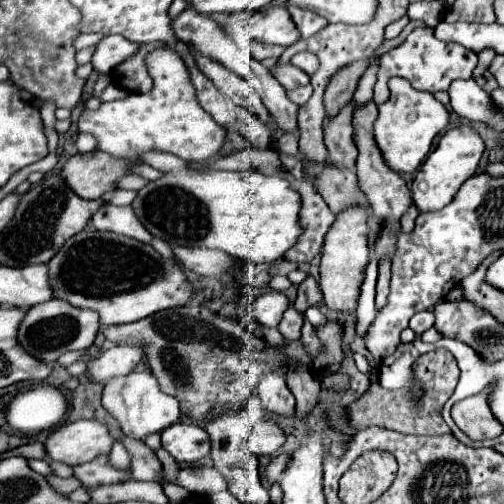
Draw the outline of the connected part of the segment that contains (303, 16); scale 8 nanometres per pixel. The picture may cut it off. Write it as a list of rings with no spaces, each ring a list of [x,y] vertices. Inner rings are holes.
[[[289,5],[287,11],[291,13],[291,17],[293,17],[297,29],[299,29],[301,35],[303,35],[303,39],[307,39],[307,37],[319,33],[323,27],[329,25],[329,21],[327,21],[325,17],[317,15],[317,13],[311,11],[311,9],[303,9],[303,7],[297,7],[297,5]]]

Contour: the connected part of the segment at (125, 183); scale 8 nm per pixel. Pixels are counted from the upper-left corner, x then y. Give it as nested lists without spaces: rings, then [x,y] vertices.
[[[127,175],[127,177],[123,177],[123,179],[119,181],[119,187],[139,191],[139,189],[143,189],[147,183],[149,183],[149,181],[147,181],[145,177],[141,177],[141,175]]]

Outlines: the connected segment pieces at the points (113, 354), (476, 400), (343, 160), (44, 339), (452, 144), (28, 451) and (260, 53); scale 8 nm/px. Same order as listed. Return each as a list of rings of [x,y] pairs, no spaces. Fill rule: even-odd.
[[[113,345],[103,351],[97,359],[89,361],[89,373],[93,381],[107,383],[111,377],[127,375],[135,369],[135,365],[143,359],[143,347],[139,345]]]
[[[489,385],[483,393],[471,397],[471,399],[463,399],[463,401],[455,403],[451,409],[453,421],[471,439],[495,439],[503,433],[501,423],[497,421],[497,417],[493,417],[491,407],[487,403],[491,389],[493,389],[493,385]]]
[[[353,101],[347,103],[335,117],[327,119],[323,127],[323,143],[329,151],[329,161],[333,165],[343,165],[351,169],[357,159],[357,147],[353,143],[353,127],[351,127]]]
[[[57,297],[31,307],[19,327],[19,343],[21,347],[35,355],[45,363],[55,363],[59,355],[67,351],[89,349],[99,331],[99,315],[93,309],[75,309],[67,305],[67,301],[59,301]]]
[[[461,125],[457,129],[449,129],[437,149],[427,157],[427,161],[421,165],[411,191],[413,191],[413,203],[419,211],[439,211],[445,205],[451,203],[451,199],[455,197],[455,193],[459,191],[459,187],[463,185],[463,181],[467,181],[469,177],[475,175],[481,153],[483,153],[483,139],[477,135],[477,131],[469,125]]]
[[[35,441],[35,443],[27,443],[27,445],[21,445],[17,449],[23,449],[23,455],[27,459],[47,459],[47,451],[45,451],[45,445]]]
[[[253,41],[253,43],[251,43],[251,53],[253,53],[259,61],[263,61],[263,59],[267,59],[267,57],[279,57],[279,55],[283,53],[283,47],[281,47],[281,45],[265,45],[265,43]]]

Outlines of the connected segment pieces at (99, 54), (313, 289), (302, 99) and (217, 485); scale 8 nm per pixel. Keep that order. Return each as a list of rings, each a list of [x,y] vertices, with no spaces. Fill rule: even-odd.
[[[107,35],[103,37],[97,45],[95,45],[95,53],[93,53],[93,67],[99,73],[109,73],[111,69],[115,69],[119,63],[123,63],[125,59],[129,59],[135,51],[139,49],[139,45],[127,41],[125,37],[119,35]]]
[[[307,277],[301,285],[299,285],[299,295],[297,295],[297,299],[295,299],[295,309],[301,313],[301,315],[305,315],[305,311],[309,309],[309,307],[321,307],[323,305],[323,295],[321,295],[321,291],[319,291],[319,287],[317,287],[317,281],[313,279],[313,277]]]
[[[305,85],[305,87],[297,87],[297,89],[289,91],[287,95],[291,97],[291,101],[293,101],[293,103],[297,103],[297,105],[305,105],[305,103],[307,103],[307,99],[311,97],[311,93],[313,93],[311,85]]]
[[[205,467],[203,469],[179,469],[175,481],[171,481],[165,475],[165,471],[161,469],[161,481],[181,485],[189,493],[197,493],[197,495],[211,495],[211,493],[217,493],[221,489],[227,489],[225,479],[211,467],[207,467],[207,469]]]

